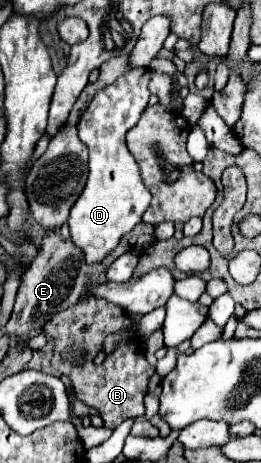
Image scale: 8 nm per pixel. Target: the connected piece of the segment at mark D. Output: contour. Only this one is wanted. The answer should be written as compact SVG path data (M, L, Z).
M133 69L119 81L95 95L83 119L79 121L79 139L89 149L89 177L83 193L71 207L69 227L73 243L83 249L87 263L99 263L109 255L121 237L129 233L151 203L151 193L141 181L137 161L125 145L125 135L137 125L149 103L149 71Z

